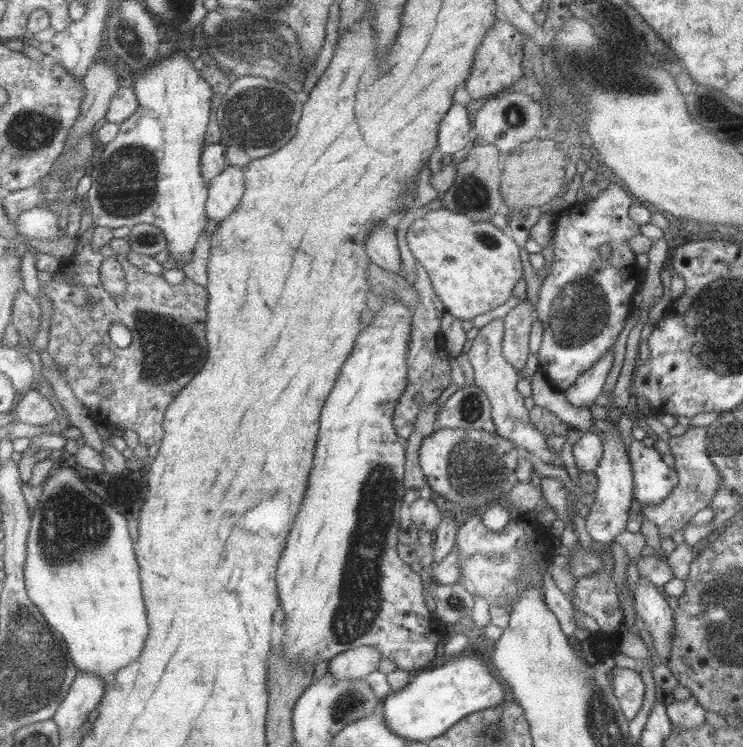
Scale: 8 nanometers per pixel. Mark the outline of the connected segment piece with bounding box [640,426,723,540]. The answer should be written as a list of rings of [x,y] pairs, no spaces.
[[[690,426],[682,436],[669,437],[670,452],[676,459],[674,468],[680,482],[663,501],[658,501],[653,505],[641,504],[640,508],[644,518],[650,520],[658,528],[660,540],[664,537],[671,538],[675,530],[684,528],[700,510],[709,508],[713,496],[719,491],[723,476],[720,470],[712,464],[712,458],[708,454],[707,439],[707,428],[702,428],[702,426],[698,428]]]

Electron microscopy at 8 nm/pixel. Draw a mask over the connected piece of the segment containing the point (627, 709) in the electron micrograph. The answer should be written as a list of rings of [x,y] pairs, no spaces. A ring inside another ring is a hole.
[[[614,665],[612,668],[613,691],[617,696],[620,708],[624,716],[631,721],[636,718],[638,710],[644,702],[644,682],[640,672],[619,668]]]

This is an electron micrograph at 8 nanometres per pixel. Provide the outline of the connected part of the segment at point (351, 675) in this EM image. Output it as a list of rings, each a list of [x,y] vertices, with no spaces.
[[[362,646],[331,659],[330,675],[338,680],[366,679],[380,668],[384,655],[375,646]]]

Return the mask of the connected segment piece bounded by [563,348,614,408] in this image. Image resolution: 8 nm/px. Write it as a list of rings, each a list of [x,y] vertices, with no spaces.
[[[613,348],[602,353],[600,358],[573,382],[572,387],[563,392],[568,404],[588,408],[594,404],[602,393],[606,377],[612,370],[612,362],[614,362]]]

